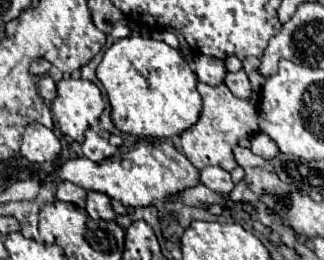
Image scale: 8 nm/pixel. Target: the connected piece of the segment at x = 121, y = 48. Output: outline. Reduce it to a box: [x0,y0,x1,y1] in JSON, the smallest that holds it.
[96,35,202,139]

